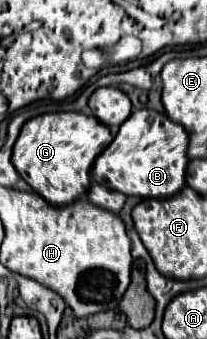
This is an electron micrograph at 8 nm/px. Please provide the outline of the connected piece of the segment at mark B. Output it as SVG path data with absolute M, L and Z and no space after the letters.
M147 108L135 110L119 128L113 142L99 154L91 176L125 196L169 198L185 186L185 168L189 162L187 144L187 132L165 114Z

